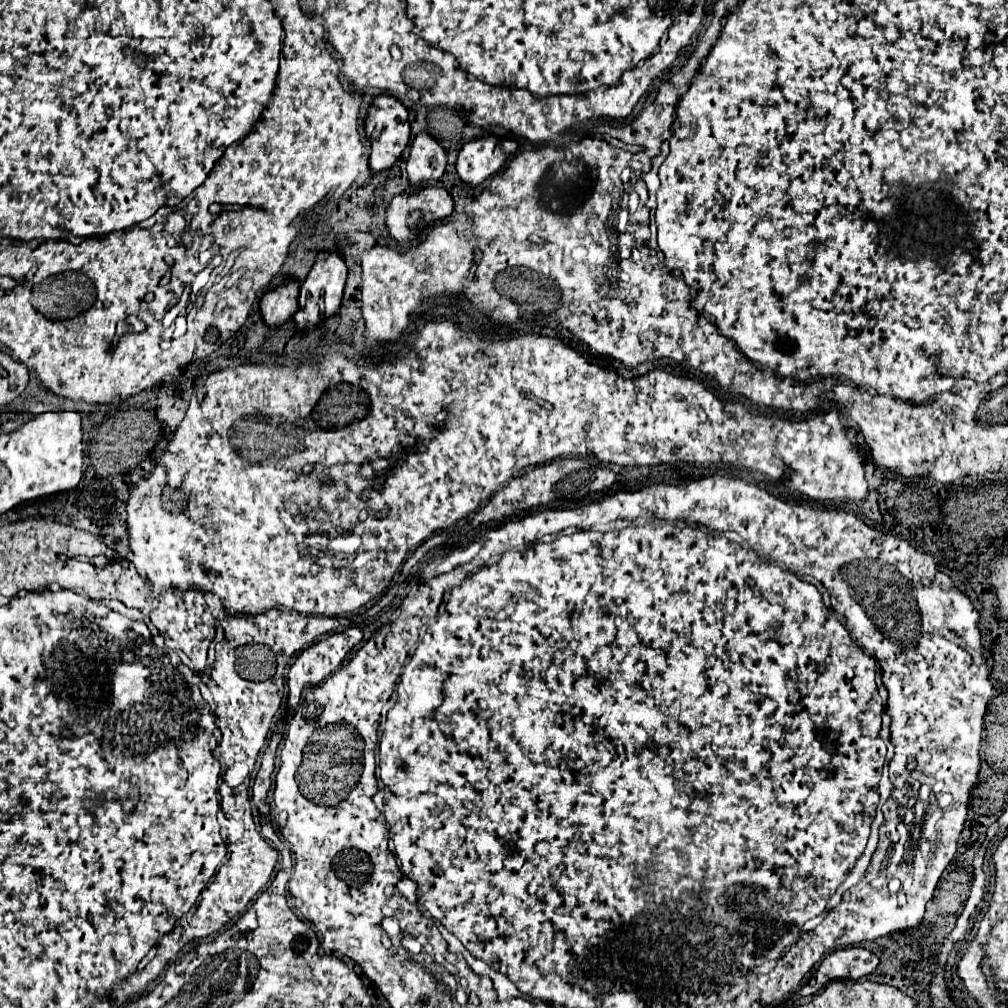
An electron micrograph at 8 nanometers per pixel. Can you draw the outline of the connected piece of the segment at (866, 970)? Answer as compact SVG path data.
M860 946L845 947L829 954L814 974L816 984L826 984L827 980L859 980L871 974L879 964L879 958Z

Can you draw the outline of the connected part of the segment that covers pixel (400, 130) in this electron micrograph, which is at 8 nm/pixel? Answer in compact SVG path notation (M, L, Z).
M377 96L369 108L365 132L371 142L371 170L389 170L409 144L407 108L397 98Z

